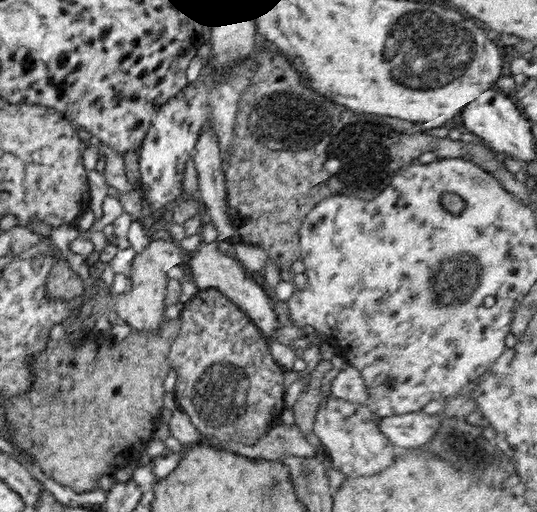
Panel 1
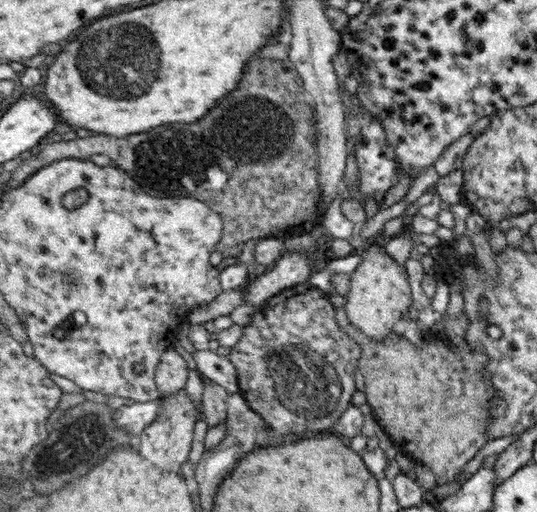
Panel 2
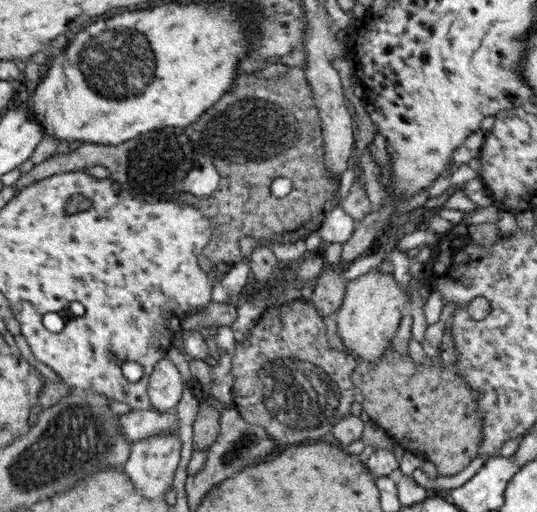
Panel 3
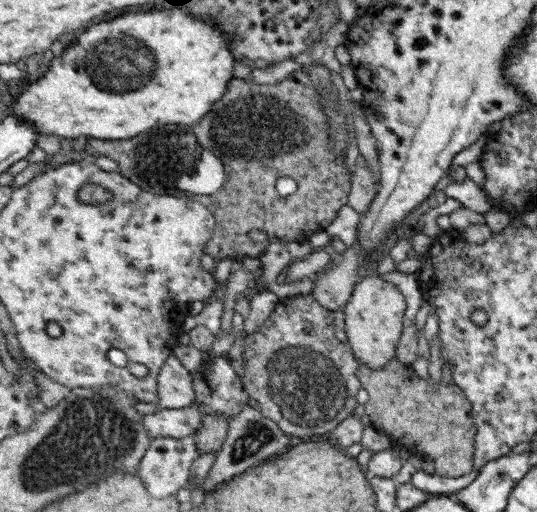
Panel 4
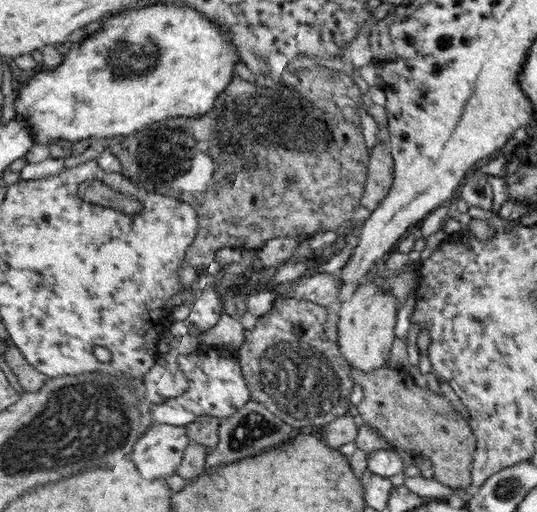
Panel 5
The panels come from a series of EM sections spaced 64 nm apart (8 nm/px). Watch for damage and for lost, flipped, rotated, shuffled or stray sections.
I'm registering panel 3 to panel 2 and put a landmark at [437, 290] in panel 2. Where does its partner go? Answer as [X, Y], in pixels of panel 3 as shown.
[434, 292]

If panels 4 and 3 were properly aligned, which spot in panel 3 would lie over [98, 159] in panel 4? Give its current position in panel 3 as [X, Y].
[92, 167]

